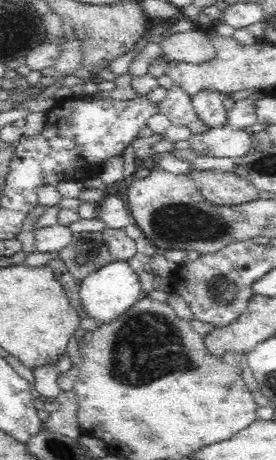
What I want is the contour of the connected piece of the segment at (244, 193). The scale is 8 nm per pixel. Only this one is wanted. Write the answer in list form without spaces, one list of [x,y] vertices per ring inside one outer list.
[[[191,167],[188,176],[195,182],[203,199],[216,205],[237,206],[259,199],[259,190],[234,173],[200,171]]]

